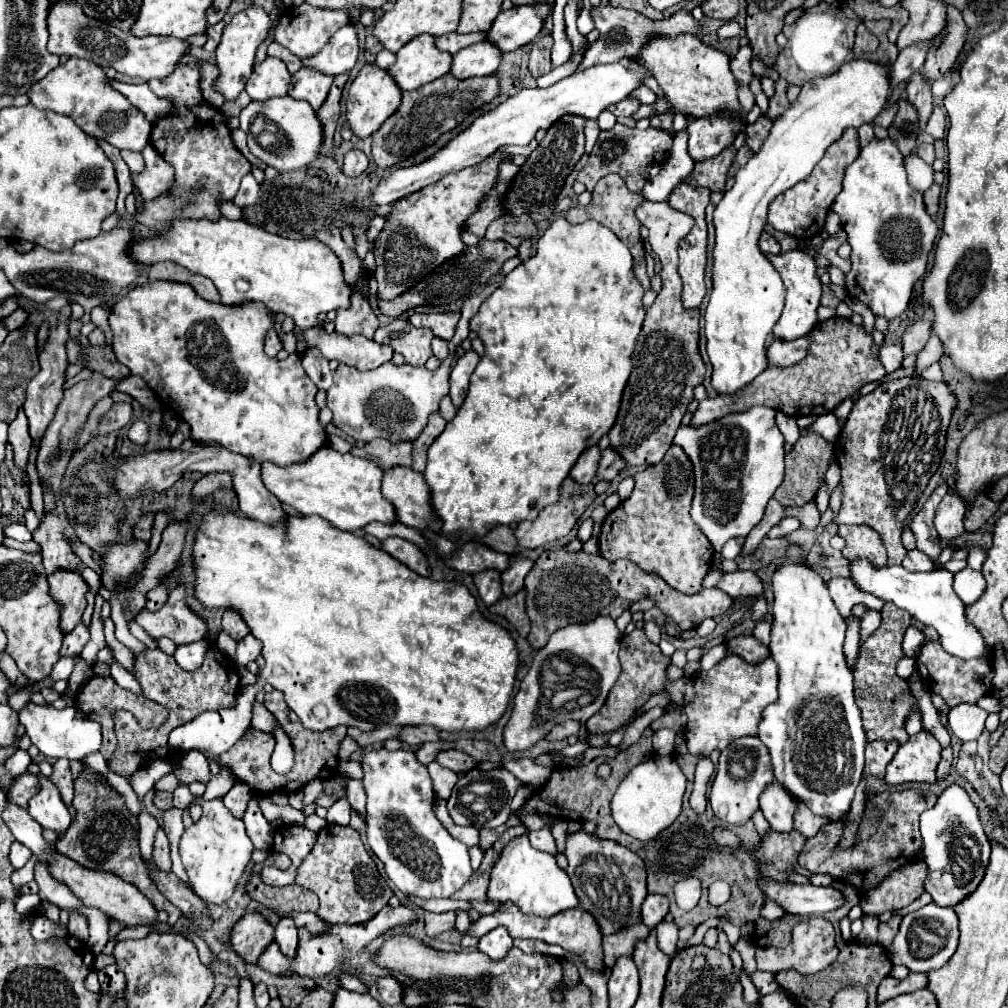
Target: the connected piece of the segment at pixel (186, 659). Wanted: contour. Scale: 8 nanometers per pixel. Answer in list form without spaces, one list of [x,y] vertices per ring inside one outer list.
[[[206,640],[178,646],[174,658],[176,658],[176,662],[178,662],[180,668],[184,668],[184,670],[196,670],[198,666],[202,666],[202,660],[204,660],[204,654],[206,654],[208,646],[210,644]]]

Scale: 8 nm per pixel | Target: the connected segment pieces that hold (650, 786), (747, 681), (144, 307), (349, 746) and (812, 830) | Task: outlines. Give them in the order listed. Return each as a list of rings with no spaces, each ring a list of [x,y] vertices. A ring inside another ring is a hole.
[[[658,756],[646,760],[636,768],[632,768],[620,782],[616,794],[610,800],[612,818],[624,834],[640,842],[654,840],[662,830],[666,830],[676,820],[676,814],[682,812],[684,790],[686,790],[686,776],[676,764],[674,756]]]
[[[726,656],[712,670],[702,672],[694,680],[696,698],[686,706],[686,746],[692,754],[708,756],[712,750],[724,750],[732,740],[742,736],[756,736],[762,710],[778,700],[778,672],[776,662],[768,658],[764,664],[744,664],[738,656]]]
[[[148,282],[144,286],[136,286],[110,312],[110,328],[112,328],[112,334],[114,334],[112,348],[114,348],[114,354],[116,354],[118,362],[128,366],[130,374],[144,378],[144,382],[156,394],[166,396],[166,404],[172,410],[180,410],[180,416],[192,428],[192,440],[194,442],[206,442],[206,444],[214,442],[214,444],[220,444],[220,446],[228,448],[230,452],[250,456],[256,462],[272,462],[272,464],[278,464],[278,466],[290,466],[290,464],[306,462],[318,448],[326,446],[326,432],[318,422],[318,406],[314,402],[314,396],[316,396],[318,388],[306,376],[306,372],[300,364],[300,358],[290,356],[290,358],[280,362],[276,358],[264,356],[264,332],[272,326],[274,326],[274,320],[268,320],[268,312],[264,312],[264,308],[260,308],[260,304],[244,304],[244,308],[228,308],[220,302],[212,304],[212,302],[202,300],[194,292],[194,288],[188,288],[188,284],[172,284],[172,282]]]
[[[346,736],[346,738],[340,742],[340,754],[338,754],[338,758],[340,758],[340,760],[348,760],[354,750],[358,750],[358,744],[356,744],[350,736]]]
[[[798,804],[798,810],[794,814],[794,830],[800,832],[804,838],[812,838],[820,826],[824,826],[828,820],[820,820],[818,816],[812,816],[812,812],[808,812],[806,804]]]

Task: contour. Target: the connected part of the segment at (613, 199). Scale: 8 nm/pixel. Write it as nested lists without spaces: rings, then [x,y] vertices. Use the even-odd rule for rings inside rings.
[[[608,174],[608,176],[600,178],[598,184],[596,184],[596,188],[592,190],[592,202],[590,202],[590,206],[574,206],[574,208],[570,208],[570,210],[566,212],[566,220],[568,220],[570,224],[580,224],[580,222],[592,218],[592,220],[600,222],[602,226],[610,228],[610,230],[628,246],[628,250],[632,252],[632,256],[634,256],[634,274],[636,274],[636,278],[640,280],[640,284],[644,286],[644,290],[648,290],[648,288],[650,288],[650,278],[648,278],[648,274],[646,274],[644,244],[642,244],[642,240],[640,240],[640,222],[638,222],[636,216],[634,216],[634,208],[636,208],[636,204],[640,204],[640,202],[642,202],[642,196],[638,196],[638,194],[634,194],[634,192],[628,192],[626,184],[624,184],[624,180],[620,180],[620,176]]]

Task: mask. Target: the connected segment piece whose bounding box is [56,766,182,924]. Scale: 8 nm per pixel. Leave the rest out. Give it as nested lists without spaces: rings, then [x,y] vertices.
[[[84,766],[78,780],[74,781],[74,800],[72,806],[76,808],[76,816],[64,836],[58,838],[56,850],[74,862],[78,862],[84,868],[90,870],[104,870],[120,876],[122,880],[134,884],[142,890],[142,894],[154,904],[154,908],[160,912],[164,910],[168,914],[166,924],[174,924],[182,912],[174,908],[160,892],[156,892],[156,886],[152,886],[152,880],[148,880],[148,874],[144,872],[144,864],[140,864],[140,848],[138,840],[130,840],[130,836],[138,836],[138,820],[132,818],[124,806],[124,798],[98,798],[96,796],[96,784],[94,778],[98,774]]]

